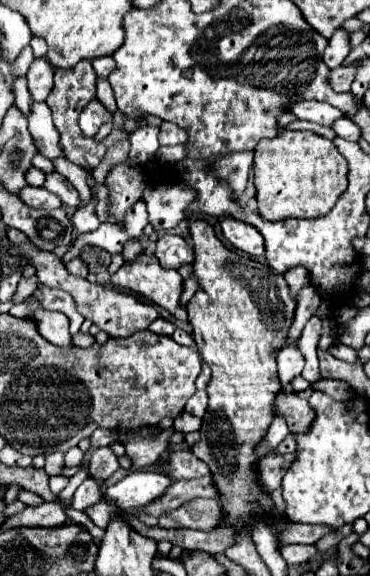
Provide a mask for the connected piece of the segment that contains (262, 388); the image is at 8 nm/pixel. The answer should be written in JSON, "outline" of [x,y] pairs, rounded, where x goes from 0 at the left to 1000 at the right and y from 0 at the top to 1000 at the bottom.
{"outline":[[[522,384],[511,398],[527,429],[522,470],[538,488],[538,502],[511,523],[505,543],[532,609],[576,644],[576,655],[559,668],[565,710],[559,720],[549,720],[549,738],[538,745],[543,766],[516,783],[570,814],[576,839],[592,852],[603,901],[576,922],[435,918],[430,911],[397,915],[365,894],[354,898],[354,911],[365,922],[419,939],[451,932],[468,946],[484,946],[505,957],[554,957],[586,964],[641,939],[646,901],[678,922],[678,898],[695,891],[684,873],[695,873],[727,894],[754,950],[792,943],[846,946],[884,929],[884,915],[830,915],[776,901],[776,915],[754,922],[743,905],[770,901],[770,894],[738,880],[732,863],[711,852],[711,845],[700,845],[689,821],[700,800],[689,780],[722,755],[722,741],[743,724],[743,686],[759,679],[743,609],[754,609],[776,592],[803,523],[781,512],[765,477],[732,470],[732,464],[695,464],[689,457],[635,464],[646,460],[635,457],[635,439],[581,411],[570,391],[554,384]]]}

